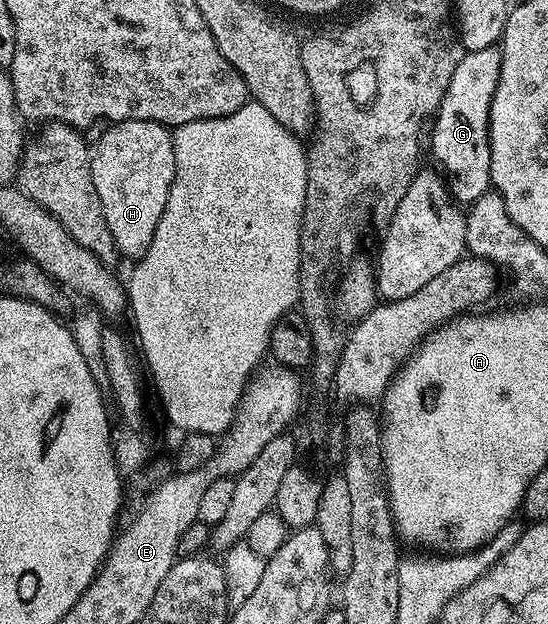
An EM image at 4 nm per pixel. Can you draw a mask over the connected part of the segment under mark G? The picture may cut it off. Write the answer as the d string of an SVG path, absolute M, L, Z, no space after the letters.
M498 46L466 52L457 69L453 69L449 89L445 89L445 97L433 116L435 132L431 135L431 147L435 150L435 159L449 180L452 196L463 205L477 202L491 187L489 117L502 60L503 52Z

